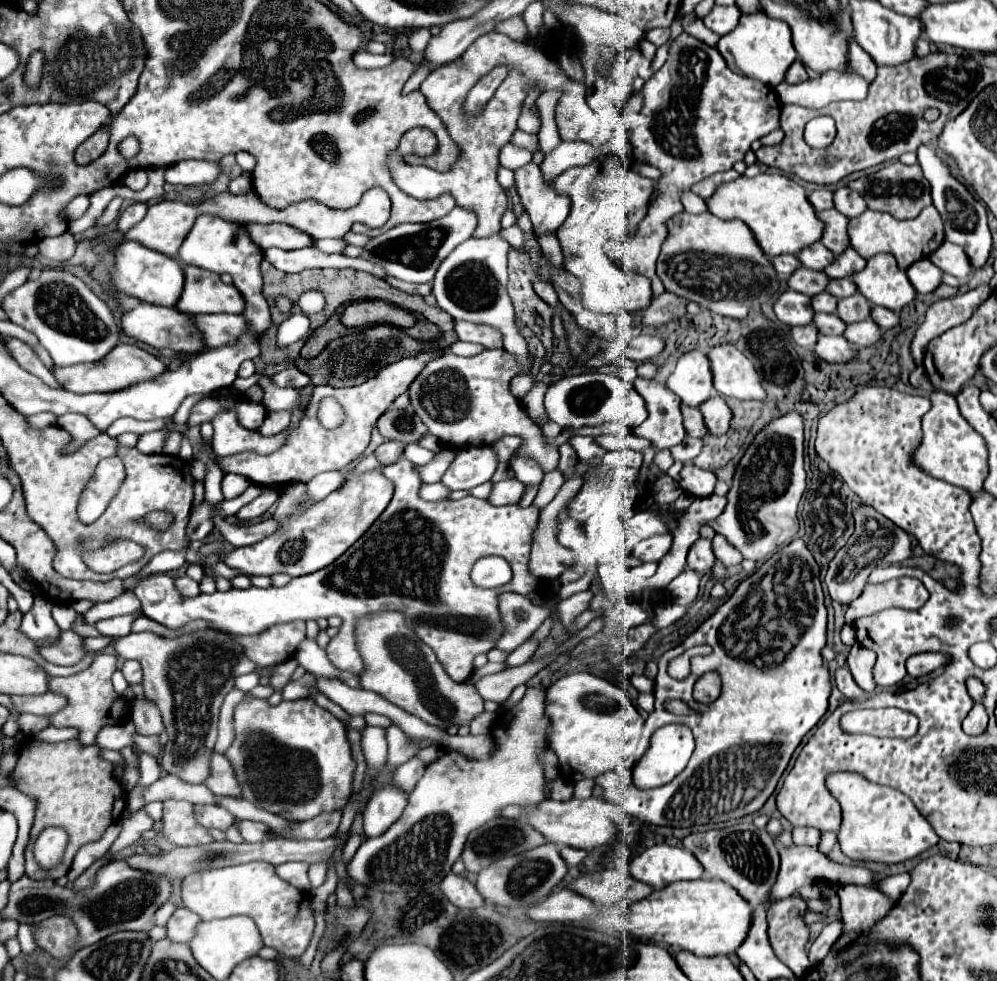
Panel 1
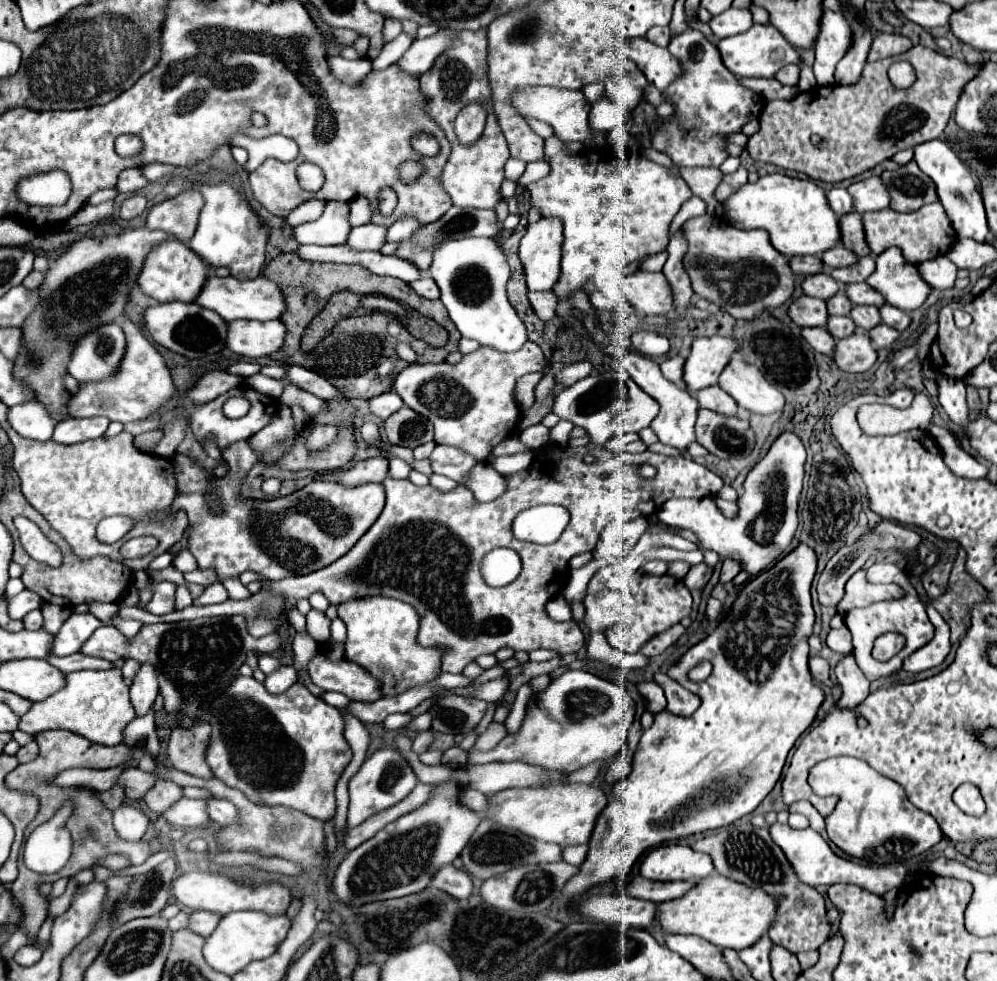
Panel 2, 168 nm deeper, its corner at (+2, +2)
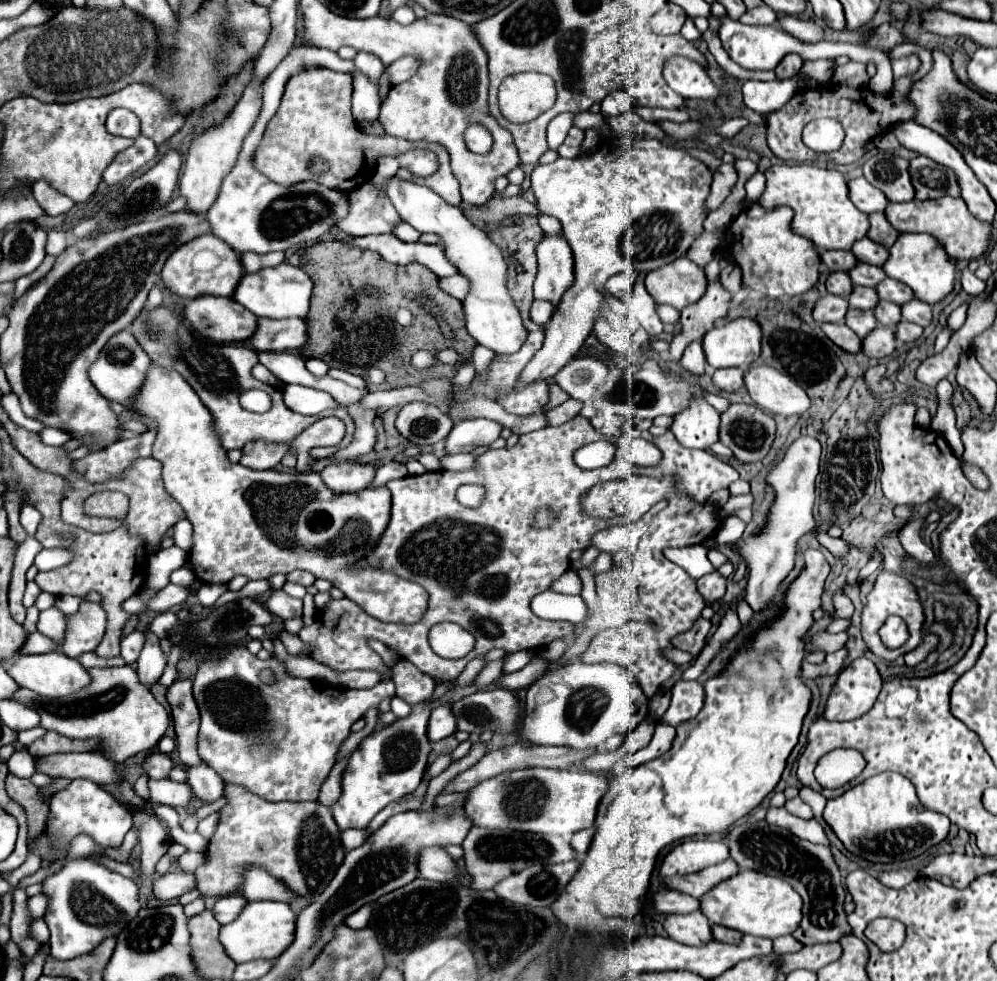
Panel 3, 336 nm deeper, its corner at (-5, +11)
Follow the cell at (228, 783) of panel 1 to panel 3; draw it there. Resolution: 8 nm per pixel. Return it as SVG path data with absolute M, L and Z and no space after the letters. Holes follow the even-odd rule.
M189 679L185 681L175 681L167 689L167 701L171 705L171 715L175 723L175 733L177 733L177 751L181 761L187 767L193 767L195 763L203 763L199 759L197 751L197 737L199 737L199 709L193 699L191 691L193 683Z

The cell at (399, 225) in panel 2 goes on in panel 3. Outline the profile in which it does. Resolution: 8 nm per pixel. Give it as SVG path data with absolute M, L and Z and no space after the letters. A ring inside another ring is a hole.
M391 177L387 183L387 193L391 193L391 203L403 221L407 221L419 233L435 233L441 237L439 245L443 245L447 259L465 279L469 279L471 289L467 299L463 299L469 335L477 343L491 347L495 353L509 355L519 351L527 339L527 329L523 327L519 309L515 303L511 303L511 295L507 295L507 261L503 259L499 247L491 243L491 237L481 227L467 221L459 207L447 205L429 187Z

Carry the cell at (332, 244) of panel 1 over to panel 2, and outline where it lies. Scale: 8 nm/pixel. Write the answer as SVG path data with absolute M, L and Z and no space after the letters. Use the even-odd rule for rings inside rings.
M366 224L360 228L354 228L348 238L348 246L356 250L380 250L386 244L386 226Z

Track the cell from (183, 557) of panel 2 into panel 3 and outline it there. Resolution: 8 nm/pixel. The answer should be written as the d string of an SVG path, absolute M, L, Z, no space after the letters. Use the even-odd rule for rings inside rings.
M183 519L175 525L173 539L175 539L177 547L181 547L185 553L191 553L191 549L193 549L193 527L187 519Z

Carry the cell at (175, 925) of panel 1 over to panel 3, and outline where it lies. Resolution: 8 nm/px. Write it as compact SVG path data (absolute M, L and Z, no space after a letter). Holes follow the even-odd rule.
M227 895L227 897L221 897L217 899L217 903L213 905L213 915L215 919L221 923L221 925L227 925L231 923L239 913L241 909L245 907L245 899L243 897L235 897L235 895Z

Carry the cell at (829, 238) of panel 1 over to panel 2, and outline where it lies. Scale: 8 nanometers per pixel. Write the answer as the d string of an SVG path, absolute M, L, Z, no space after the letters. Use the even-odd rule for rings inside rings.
M850 212L848 216L842 216L840 228L842 228L846 248L852 248L852 252L856 252L858 256L870 256L872 254L872 250L866 242L866 234L864 234L862 214Z

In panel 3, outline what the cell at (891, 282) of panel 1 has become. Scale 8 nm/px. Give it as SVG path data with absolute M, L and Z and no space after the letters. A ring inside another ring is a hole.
M903 233L889 249L889 257L883 265L883 271L887 273L887 277L911 287L913 295L929 305L941 301L951 293L957 275L957 267L949 261L949 255L943 251L943 247L931 235L925 233Z

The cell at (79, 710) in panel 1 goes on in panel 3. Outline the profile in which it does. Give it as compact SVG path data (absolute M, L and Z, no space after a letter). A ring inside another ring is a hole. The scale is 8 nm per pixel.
M129 665L103 669L93 667L89 669L89 675L91 683L87 687L63 699L45 699L29 689L19 689L13 699L33 707L41 717L43 729L57 731L71 739L101 737L103 747L109 747L113 751L105 755L115 763L123 763L125 759L155 747L169 725L169 713L155 701L151 689L139 683L137 671Z

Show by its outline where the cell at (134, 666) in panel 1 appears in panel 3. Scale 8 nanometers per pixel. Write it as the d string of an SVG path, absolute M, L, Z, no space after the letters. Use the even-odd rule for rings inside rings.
M133 631L121 641L121 657L125 659L127 665L133 665L139 659L139 651L143 649L143 639L145 639L143 631Z

